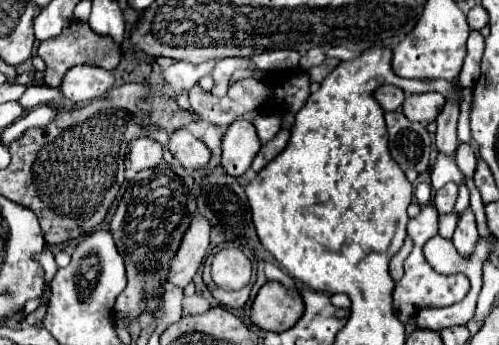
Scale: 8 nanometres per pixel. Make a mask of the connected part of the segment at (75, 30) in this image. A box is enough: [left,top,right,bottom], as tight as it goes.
[37,19,123,87]

